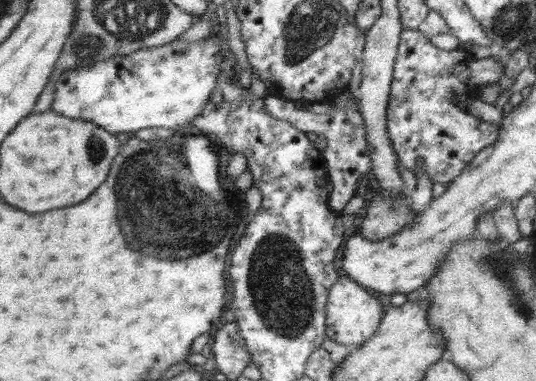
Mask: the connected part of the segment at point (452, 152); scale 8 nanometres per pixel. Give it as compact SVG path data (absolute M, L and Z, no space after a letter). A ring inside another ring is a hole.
M404 28L399 35L398 46L396 50L395 62L393 62L393 76L390 85L389 102L387 102L387 114L385 119L387 119L387 135L391 139L391 145L393 145L393 151L397 153L397 159L399 159L399 164L405 167L405 170L409 172L423 172L427 178L429 178L431 183L439 182L439 184L446 184L450 180L453 180L460 172L465 168L465 165L469 163L471 158L479 152L483 147L489 146L492 142L495 142L495 138L498 135L498 125L494 125L488 122L482 122L479 119L471 116L463 107L459 107L455 103L455 99L459 98L478 98L477 90L480 86L485 87L487 84L497 83L501 76L501 68L497 60L493 60L492 56L482 59L475 59L471 53L471 50L443 50L435 47L429 39L427 39L428 34L419 32L418 30L410 30L409 28Z

